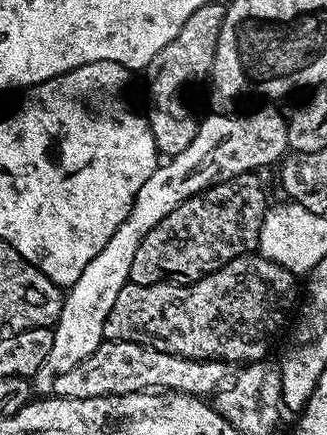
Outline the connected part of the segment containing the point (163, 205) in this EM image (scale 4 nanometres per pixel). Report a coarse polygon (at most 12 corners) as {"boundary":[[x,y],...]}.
{"boundary":[[272,107],[211,114],[65,290],[39,394],[102,345],[144,235],[289,150]]}

